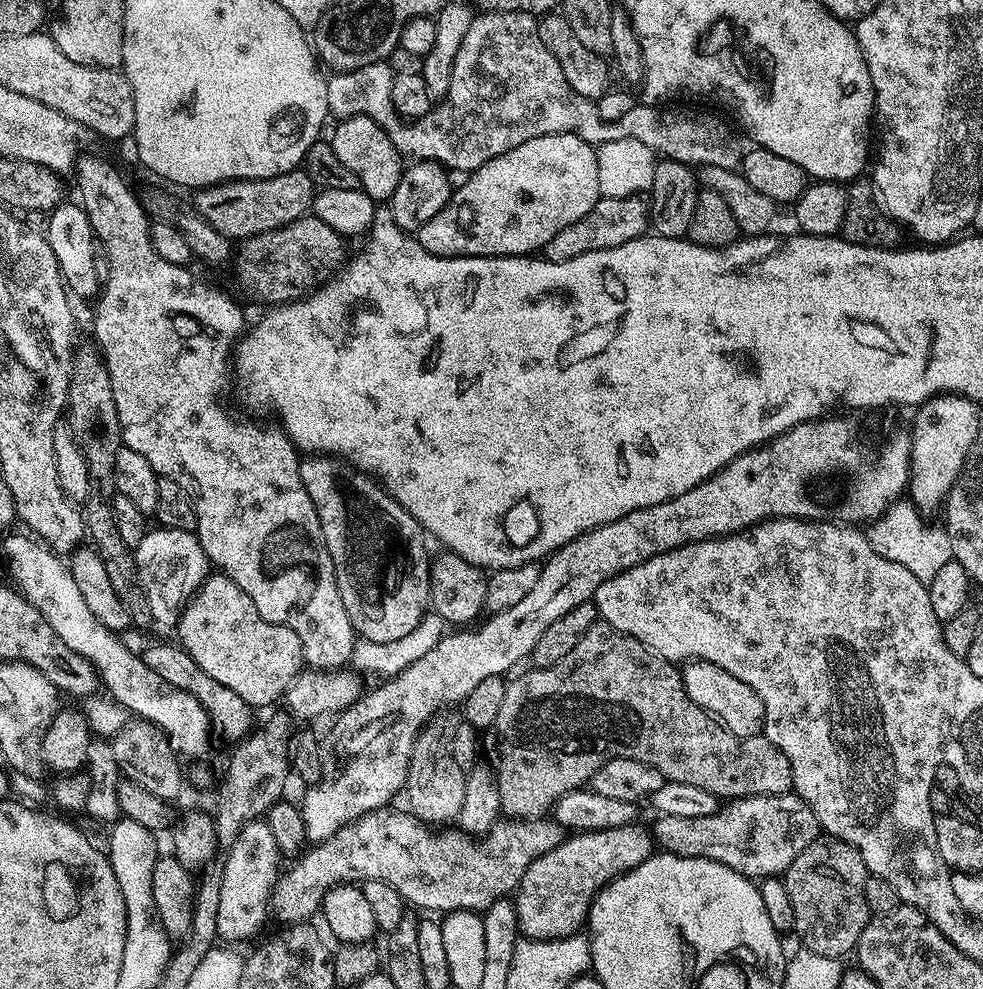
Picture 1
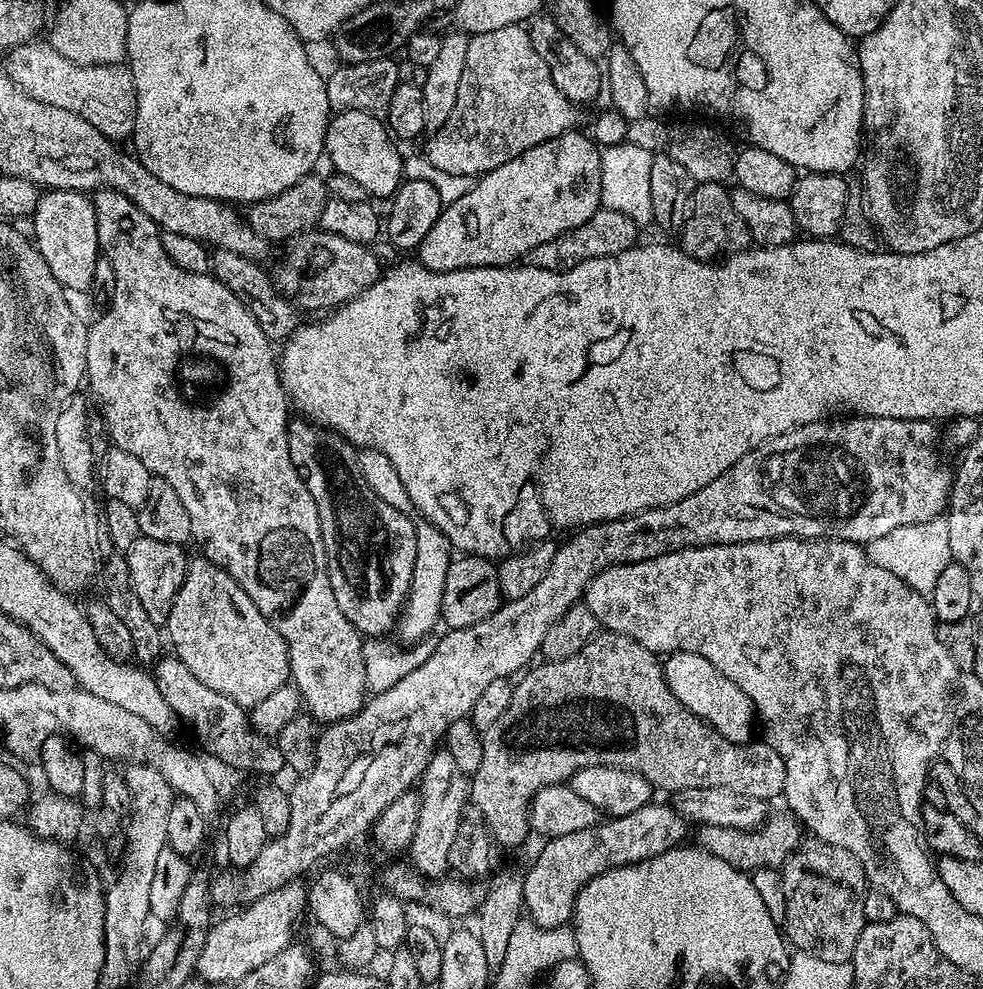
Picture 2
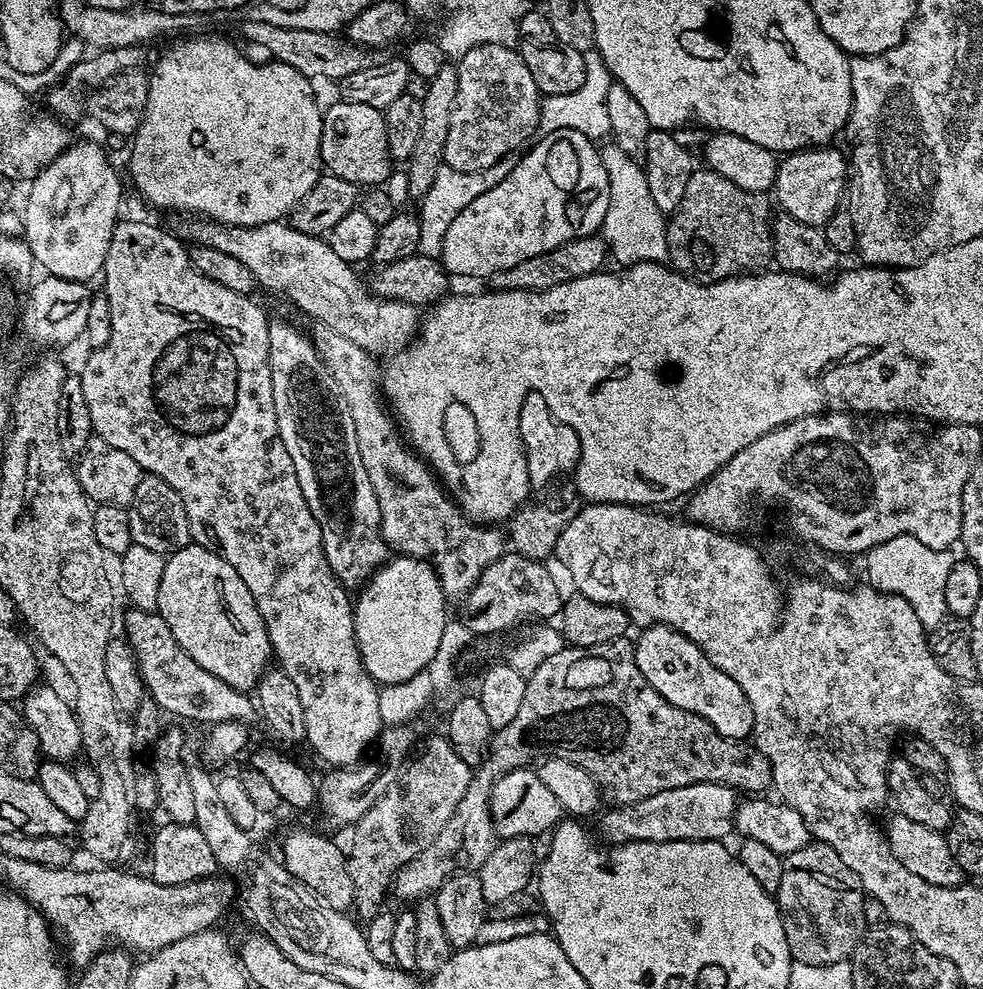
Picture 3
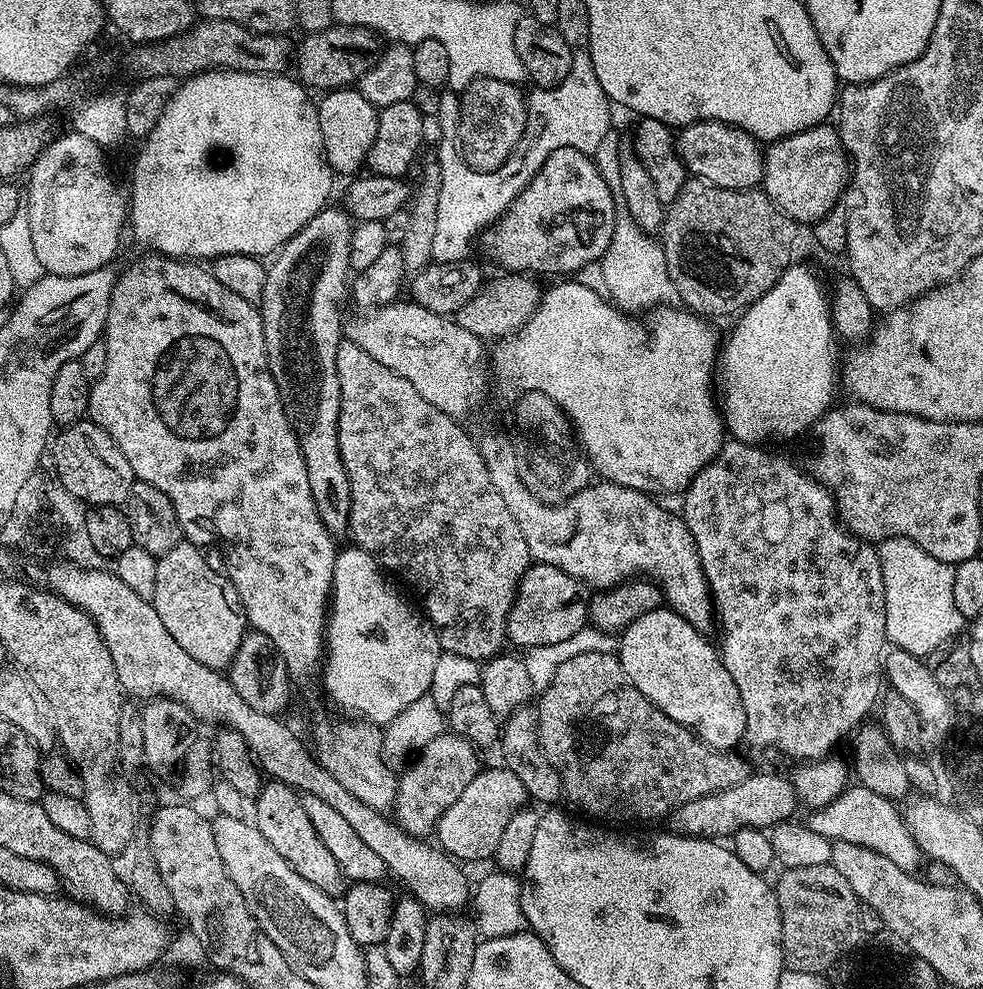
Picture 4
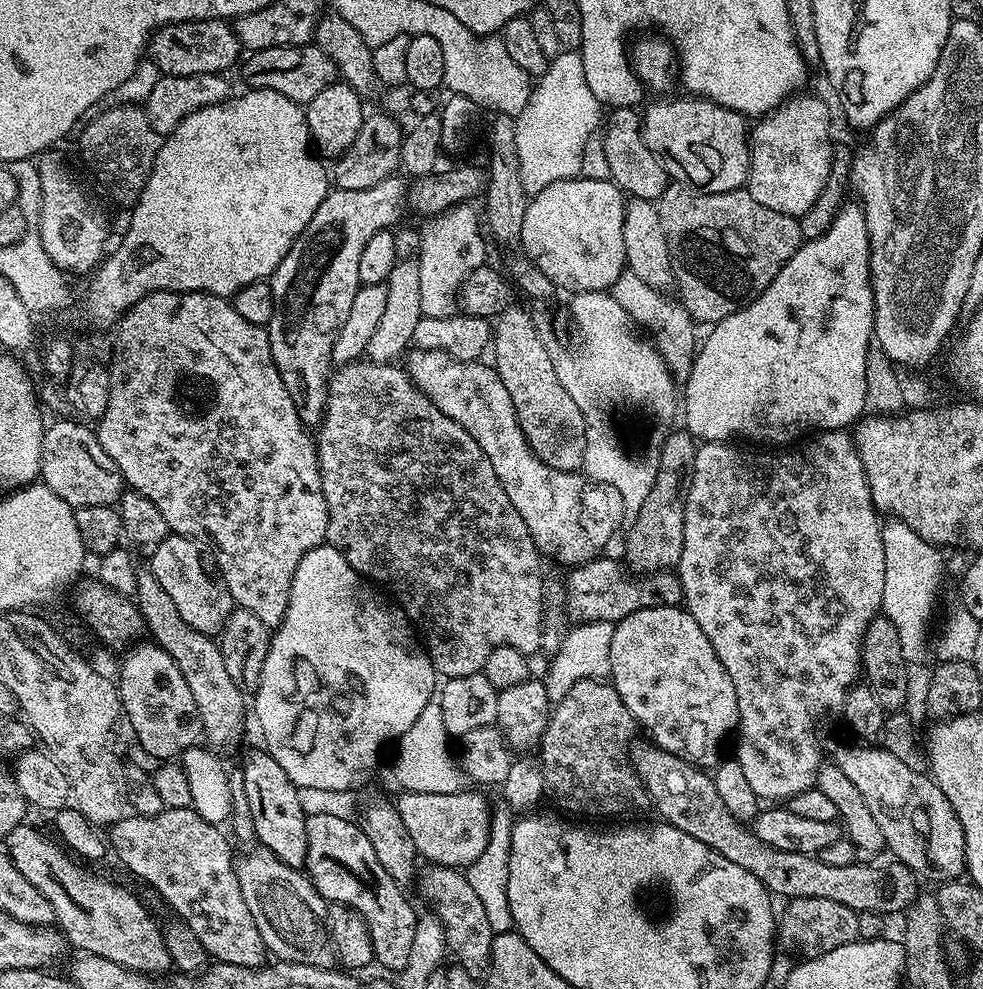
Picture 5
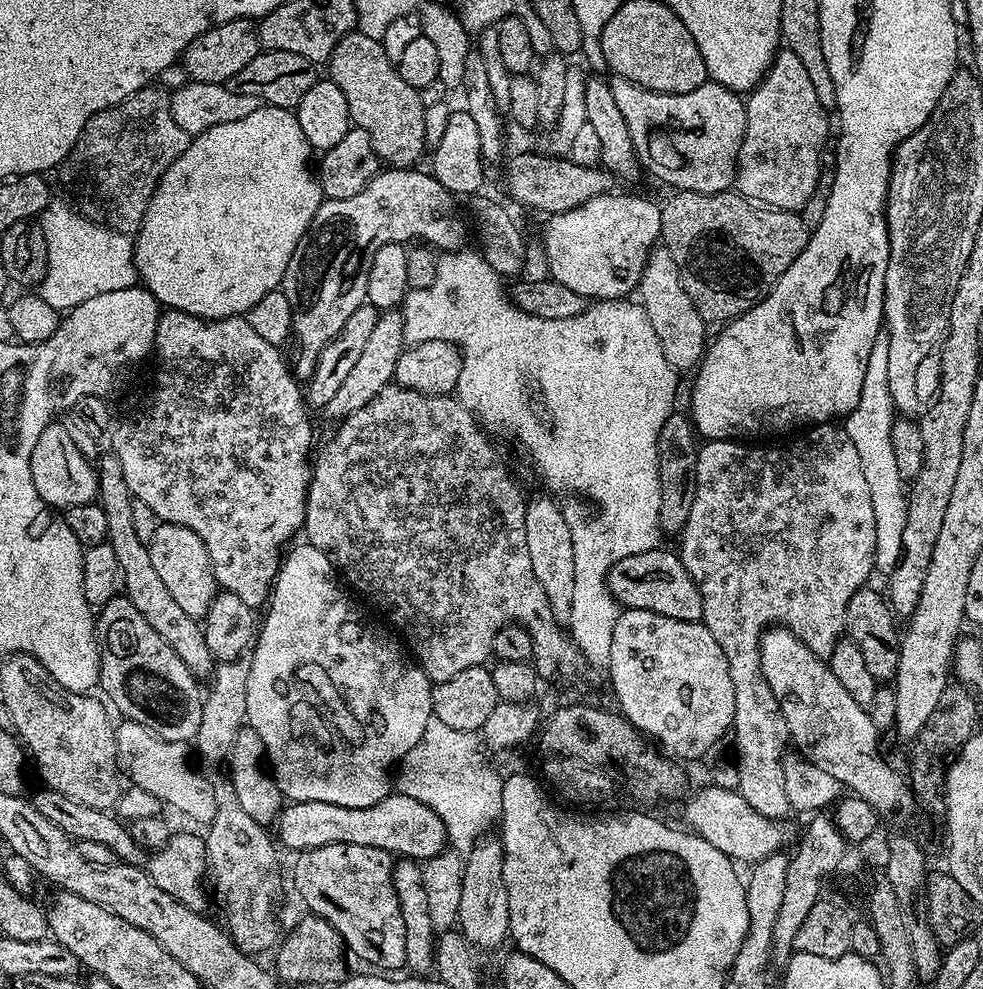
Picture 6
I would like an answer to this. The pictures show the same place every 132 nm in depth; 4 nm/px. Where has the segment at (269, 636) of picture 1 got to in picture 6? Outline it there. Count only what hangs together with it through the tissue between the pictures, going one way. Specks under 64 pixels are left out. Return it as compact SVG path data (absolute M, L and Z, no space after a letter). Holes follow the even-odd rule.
M162 522L154 530L154 538L150 538L147 545L150 563L154 565L154 571L162 577L162 583L165 584L166 591L174 597L174 602L178 602L178 607L186 610L186 614L203 618L206 610L210 610L210 602L214 602L218 585L210 554L202 538L198 538L198 534L194 534L194 530L186 526Z

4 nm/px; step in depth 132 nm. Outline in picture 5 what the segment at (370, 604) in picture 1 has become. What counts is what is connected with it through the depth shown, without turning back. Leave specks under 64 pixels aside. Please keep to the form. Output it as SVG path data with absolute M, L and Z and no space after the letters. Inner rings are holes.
M397 174L388 176L378 182L378 186L370 186L366 190L329 191L322 206L314 210L314 218L310 218L306 230L302 230L302 234L292 243L286 258L282 258L270 277L274 294L274 314L270 314L270 322L266 326L270 338L270 354L274 354L274 366L278 366L278 374L282 374L282 382L286 390L290 390L298 418L305 426L319 425L324 419L328 381L334 371L334 342L338 338L338 330L342 330L346 317L350 315L354 294L362 287L358 278L358 258L362 258L362 250L366 242L374 238L374 234L401 223L400 215L406 212L409 187L409 181Z

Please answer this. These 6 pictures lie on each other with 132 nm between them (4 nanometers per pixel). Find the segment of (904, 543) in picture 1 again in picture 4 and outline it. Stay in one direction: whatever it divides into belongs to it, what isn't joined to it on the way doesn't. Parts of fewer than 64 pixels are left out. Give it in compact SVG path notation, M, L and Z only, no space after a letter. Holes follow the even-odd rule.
M895 536L889 540L881 540L878 544L880 553L880 565L882 566L882 586L886 594L886 634L888 635L888 644L892 648L901 648L910 654L921 658L931 656L935 648L940 648L961 635L960 631L965 631L966 621L962 614L958 614L958 606L954 606L954 574L952 573L953 565L942 562L938 558L934 558L934 554L926 554L926 550L922 550L922 546L918 546L912 540L906 539L904 536Z

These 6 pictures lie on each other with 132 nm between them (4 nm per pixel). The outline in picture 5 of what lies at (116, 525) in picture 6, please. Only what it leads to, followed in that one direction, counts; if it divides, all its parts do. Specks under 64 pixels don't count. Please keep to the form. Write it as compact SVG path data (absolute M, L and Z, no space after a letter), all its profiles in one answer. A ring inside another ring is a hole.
M140 566L136 570L136 595L134 597L136 607L140 609L143 627L147 635L165 648L174 658L178 670L182 670L182 678L190 686L190 694L194 694L194 702L198 702L198 714L203 735L213 749L228 748L240 740L244 732L244 696L245 689L239 688L226 671L226 662L222 658L222 650L219 643L213 637L194 630L182 619L174 607L174 598L166 594L158 578L154 578L151 567Z

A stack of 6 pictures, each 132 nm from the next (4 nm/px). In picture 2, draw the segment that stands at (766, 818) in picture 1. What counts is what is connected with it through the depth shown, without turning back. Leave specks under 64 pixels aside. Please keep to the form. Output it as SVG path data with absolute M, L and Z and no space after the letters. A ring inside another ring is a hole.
M773 811L759 828L738 830L730 826L710 826L701 824L695 829L695 843L704 852L714 854L714 858L722 858L722 862L730 862L730 866L742 872L751 873L755 868L779 869L784 861L800 847L802 843L802 825L791 812Z

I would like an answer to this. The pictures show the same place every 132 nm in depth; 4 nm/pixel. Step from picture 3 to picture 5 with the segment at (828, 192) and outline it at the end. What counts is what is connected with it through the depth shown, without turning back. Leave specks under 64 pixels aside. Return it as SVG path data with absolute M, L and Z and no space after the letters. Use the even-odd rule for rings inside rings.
M793 94L779 104L774 111L755 121L750 132L750 166L748 167L748 183L746 190L761 206L770 210L778 210L778 214L790 214L799 218L814 206L818 194L822 194L822 186L826 186L826 178L830 178L832 165L832 112L824 100L816 96Z

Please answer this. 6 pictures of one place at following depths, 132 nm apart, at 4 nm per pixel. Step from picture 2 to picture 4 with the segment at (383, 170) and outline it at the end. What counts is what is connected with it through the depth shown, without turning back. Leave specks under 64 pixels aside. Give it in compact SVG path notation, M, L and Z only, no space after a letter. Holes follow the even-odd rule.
M355 87L333 88L325 91L316 104L318 126L322 134L324 157L333 173L352 178L367 165L374 134L378 134L378 110Z

